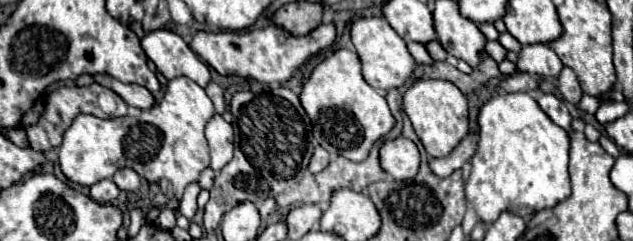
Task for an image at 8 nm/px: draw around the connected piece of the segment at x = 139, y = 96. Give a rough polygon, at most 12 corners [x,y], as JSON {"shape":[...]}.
{"shape":[[97,74],[95,82],[117,92],[129,106],[153,106],[153,96],[139,84]]}

